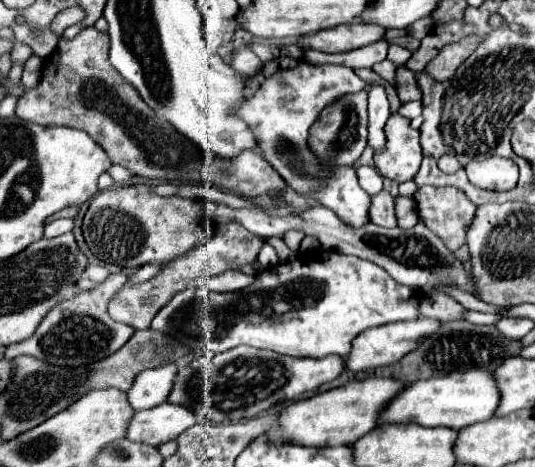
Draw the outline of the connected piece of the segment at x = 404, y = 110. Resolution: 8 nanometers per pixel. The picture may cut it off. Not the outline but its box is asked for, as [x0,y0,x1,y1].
[399,102,423,118]

